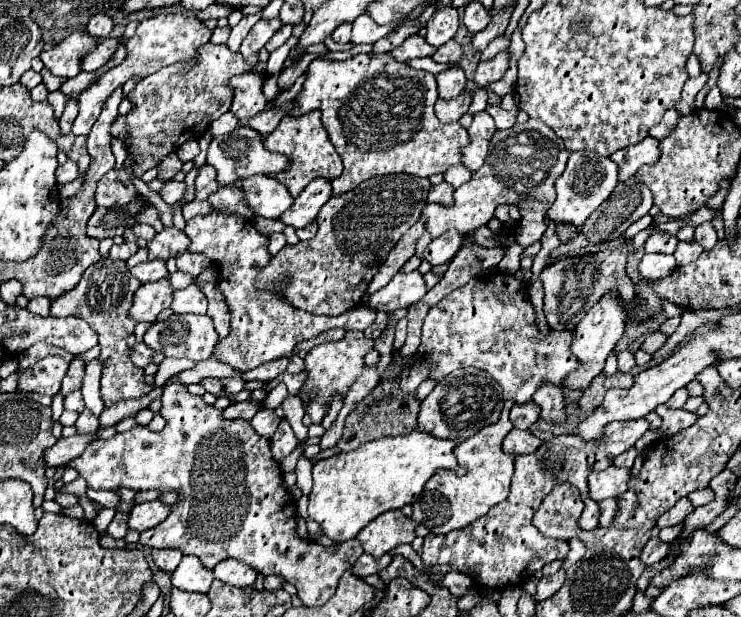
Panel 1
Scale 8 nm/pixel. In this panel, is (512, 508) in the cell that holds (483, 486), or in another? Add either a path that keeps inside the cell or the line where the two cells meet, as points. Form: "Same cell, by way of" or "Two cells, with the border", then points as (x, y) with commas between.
Two cells, with the border (479, 518), (484, 517), (489, 512), (489, 509), (492, 509), (495, 505), (507, 500), (513, 474)

